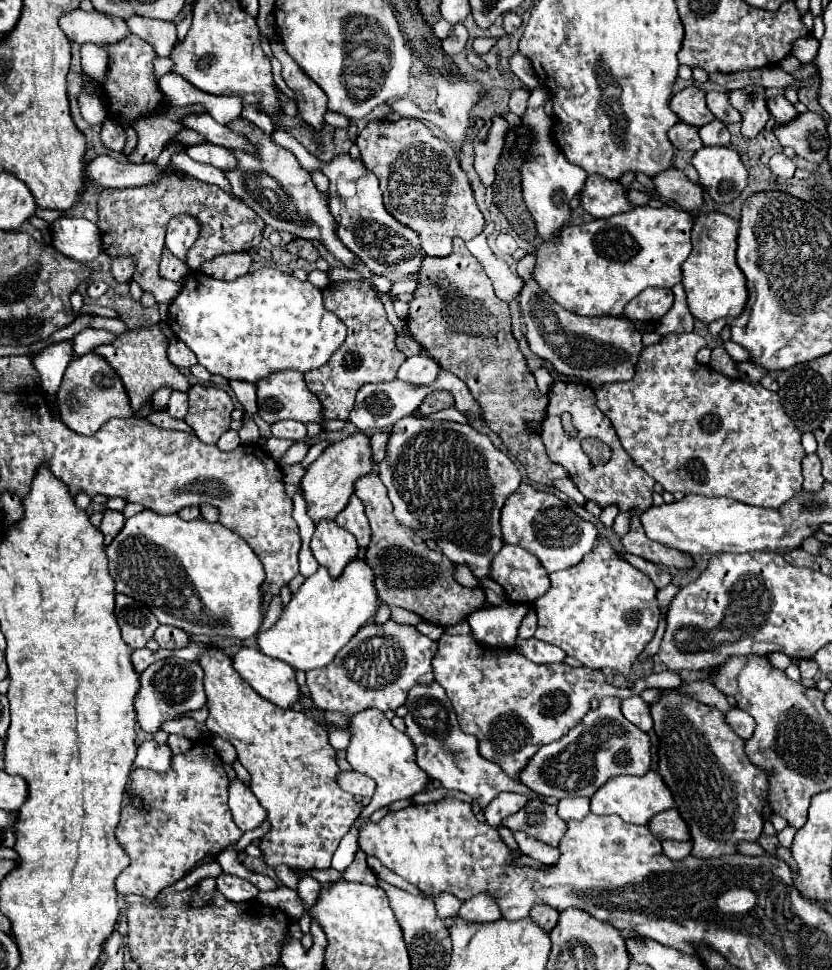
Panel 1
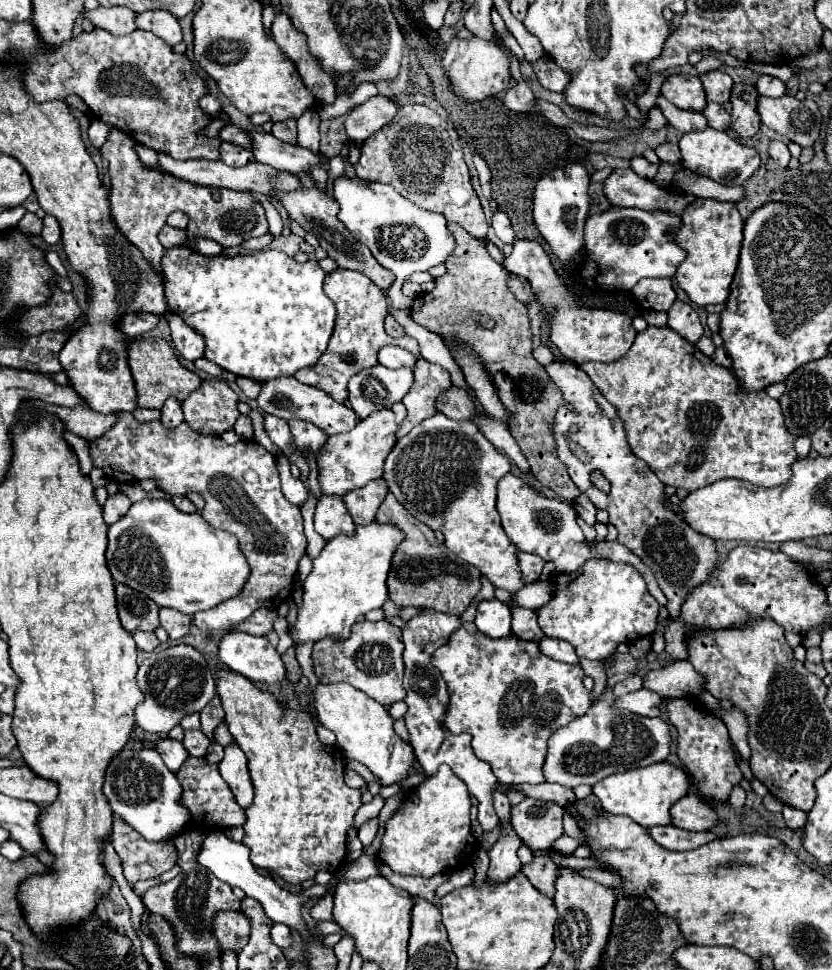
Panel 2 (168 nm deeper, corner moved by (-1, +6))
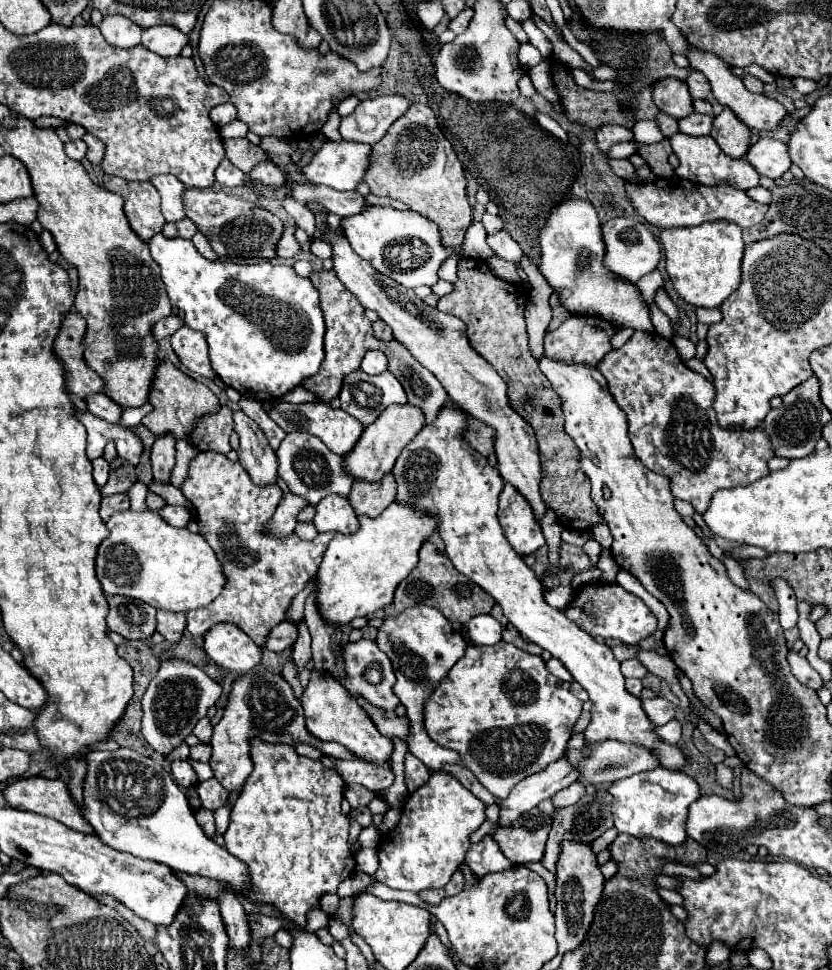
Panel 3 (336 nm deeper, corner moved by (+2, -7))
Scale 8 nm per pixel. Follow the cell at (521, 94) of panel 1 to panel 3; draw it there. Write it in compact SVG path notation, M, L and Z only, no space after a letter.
M657 113L657 115L655 115L655 121L657 121L663 137L667 137L667 139L673 137L673 135L679 131L679 129L677 129L677 121L675 121L673 117L665 115L665 113Z

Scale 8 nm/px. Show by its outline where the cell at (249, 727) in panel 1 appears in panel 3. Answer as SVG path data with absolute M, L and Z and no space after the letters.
M253 737L251 741L251 761L253 761L253 773L249 775L249 781L245 783L245 789L241 791L237 803L233 805L233 811L231 811L231 823L229 823L229 829L225 833L225 849L235 855L237 859L245 861L249 865L249 875L251 875L251 883L253 883L253 897L251 901L253 903L267 903L267 905L273 905L277 911L281 911L285 917L289 917L293 923L297 925L305 925L307 921L307 911L313 909L313 907L319 907L319 895L323 893L335 893L337 891L337 885L347 879L353 871L355 871L355 859L353 859L353 853L349 849L349 817L341 811L341 799L343 799L343 789L345 789L345 781L341 779L341 775L331 769L331 767L325 767L321 761L315 761L315 759L309 759L309 757L303 757L295 751L295 745L285 745L285 743L267 743L259 737Z

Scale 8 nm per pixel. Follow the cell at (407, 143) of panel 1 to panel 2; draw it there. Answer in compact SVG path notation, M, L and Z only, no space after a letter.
M406 104L398 110L380 132L364 140L362 156L356 164L356 174L364 182L382 182L396 188L404 198L420 208L440 212L448 222L464 226L474 238L484 238L488 222L480 200L470 184L468 166L462 158L462 146L452 122L424 104Z

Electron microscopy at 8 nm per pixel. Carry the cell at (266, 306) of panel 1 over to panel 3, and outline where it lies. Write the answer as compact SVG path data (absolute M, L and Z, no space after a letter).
M153 237L153 241L149 241L149 249L153 259L157 261L157 265L161 267L161 279L167 287L167 295L171 299L171 305L175 309L179 309L179 317L183 319L183 323L199 333L205 335L207 343L209 343L209 361L211 367L215 371L215 375L229 387L233 387L235 391L239 391L243 397L253 397L257 401L275 401L281 399L285 393L289 393L291 389L295 389L303 379L315 375L323 363L323 337L325 337L325 321L323 321L323 311L319 307L319 293L315 291L313 283L307 277L299 277L289 265L273 265L269 261L263 263L255 263L255 265L235 265L235 263L227 263L227 261L209 261L203 255L197 253L197 249L193 247L191 241L181 241L181 239L167 239L167 237Z

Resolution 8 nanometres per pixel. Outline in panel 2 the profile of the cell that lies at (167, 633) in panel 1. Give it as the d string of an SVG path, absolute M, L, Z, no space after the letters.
M160 608L160 626L168 632L170 640L180 640L188 634L192 624L190 616L184 616L182 612L176 612L172 608Z

